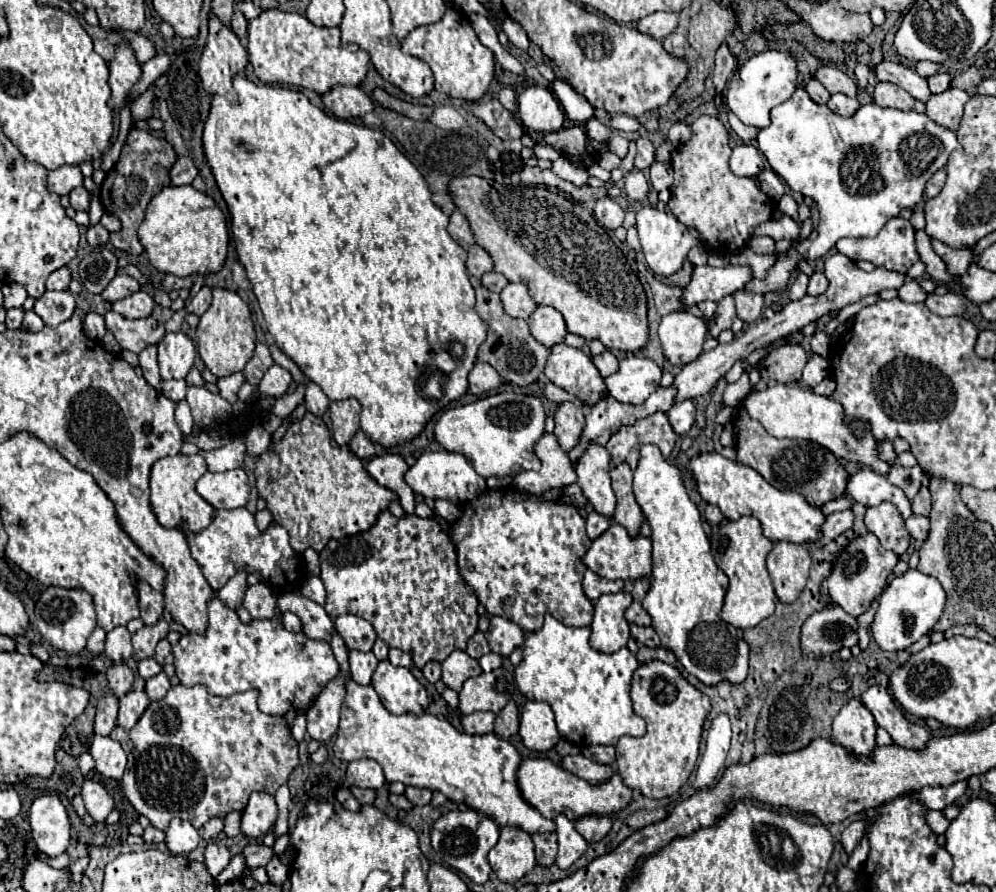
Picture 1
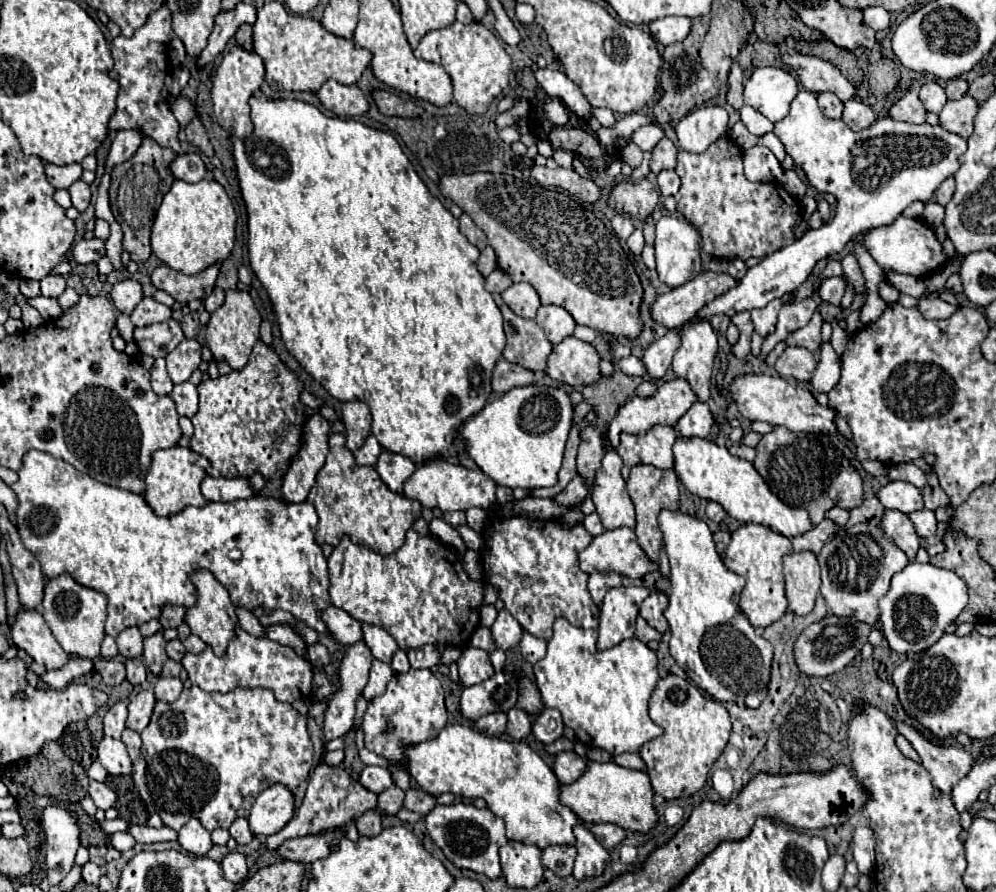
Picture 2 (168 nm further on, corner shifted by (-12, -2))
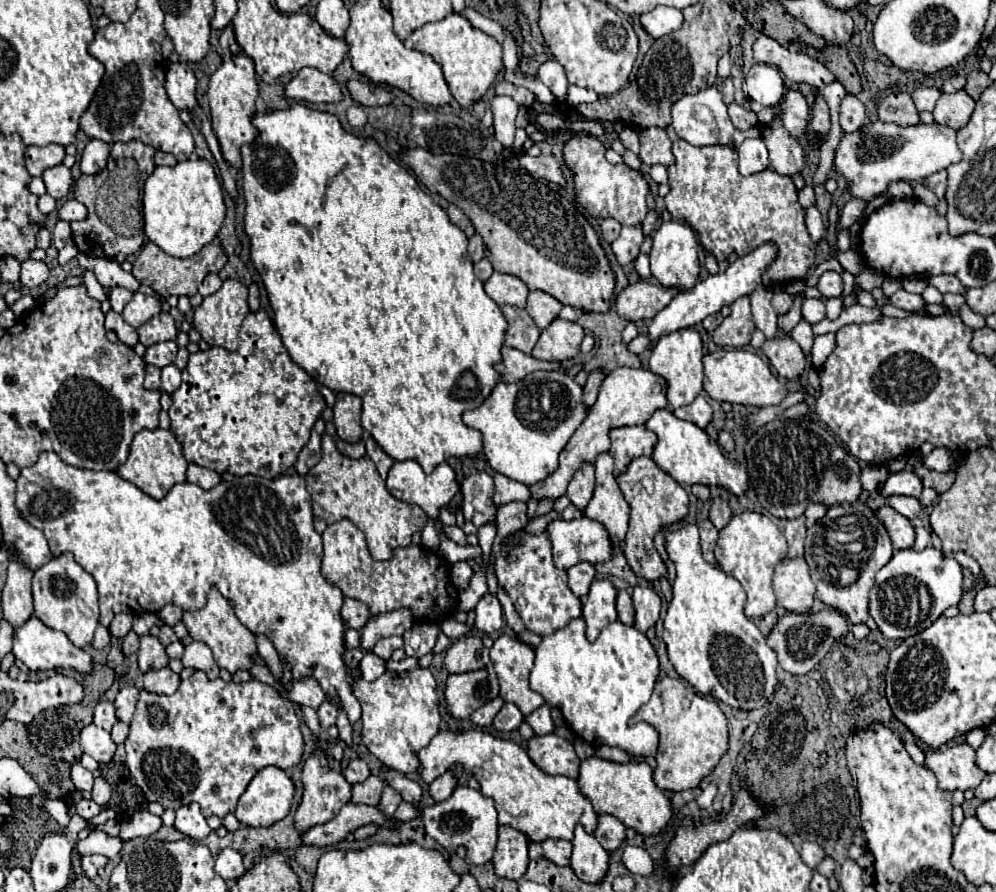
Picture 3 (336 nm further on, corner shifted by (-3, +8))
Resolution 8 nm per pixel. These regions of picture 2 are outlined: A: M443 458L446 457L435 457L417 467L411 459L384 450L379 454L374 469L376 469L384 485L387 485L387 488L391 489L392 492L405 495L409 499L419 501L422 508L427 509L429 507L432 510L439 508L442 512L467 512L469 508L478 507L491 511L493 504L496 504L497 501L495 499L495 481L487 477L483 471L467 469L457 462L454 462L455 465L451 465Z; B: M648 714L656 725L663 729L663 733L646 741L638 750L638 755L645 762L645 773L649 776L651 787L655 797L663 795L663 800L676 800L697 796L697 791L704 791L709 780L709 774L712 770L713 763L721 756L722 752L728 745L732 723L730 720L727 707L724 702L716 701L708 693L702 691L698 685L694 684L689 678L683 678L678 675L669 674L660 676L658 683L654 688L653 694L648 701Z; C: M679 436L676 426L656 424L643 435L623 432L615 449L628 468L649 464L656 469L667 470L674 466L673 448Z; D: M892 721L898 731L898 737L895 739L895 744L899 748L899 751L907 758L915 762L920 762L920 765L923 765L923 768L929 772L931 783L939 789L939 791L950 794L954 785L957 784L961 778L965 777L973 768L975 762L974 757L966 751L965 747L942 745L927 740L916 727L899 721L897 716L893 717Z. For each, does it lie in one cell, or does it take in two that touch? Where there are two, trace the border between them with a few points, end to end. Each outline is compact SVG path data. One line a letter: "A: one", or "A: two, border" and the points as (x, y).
A: two, border (416, 466), (414, 471), (404, 481), (402, 494)
B: one
C: one
D: two, border (898, 734), (910, 744), (920, 761)

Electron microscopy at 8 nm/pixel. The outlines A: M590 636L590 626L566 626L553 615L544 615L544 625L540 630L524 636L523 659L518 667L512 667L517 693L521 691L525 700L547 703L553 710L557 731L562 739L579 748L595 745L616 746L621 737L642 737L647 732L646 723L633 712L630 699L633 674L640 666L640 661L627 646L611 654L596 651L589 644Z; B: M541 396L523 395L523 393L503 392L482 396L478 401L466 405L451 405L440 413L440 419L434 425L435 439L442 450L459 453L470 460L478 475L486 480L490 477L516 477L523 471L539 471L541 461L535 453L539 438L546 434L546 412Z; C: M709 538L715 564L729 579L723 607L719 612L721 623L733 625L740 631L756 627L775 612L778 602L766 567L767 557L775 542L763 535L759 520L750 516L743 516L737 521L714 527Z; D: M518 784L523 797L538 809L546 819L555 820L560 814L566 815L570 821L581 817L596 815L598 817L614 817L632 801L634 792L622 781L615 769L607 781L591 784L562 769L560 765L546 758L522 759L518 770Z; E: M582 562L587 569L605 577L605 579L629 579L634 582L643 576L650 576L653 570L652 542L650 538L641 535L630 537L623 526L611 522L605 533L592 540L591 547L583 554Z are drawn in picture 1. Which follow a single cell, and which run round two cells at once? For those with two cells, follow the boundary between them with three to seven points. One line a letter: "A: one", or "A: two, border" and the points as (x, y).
A: one
B: one
C: one
D: one
E: one

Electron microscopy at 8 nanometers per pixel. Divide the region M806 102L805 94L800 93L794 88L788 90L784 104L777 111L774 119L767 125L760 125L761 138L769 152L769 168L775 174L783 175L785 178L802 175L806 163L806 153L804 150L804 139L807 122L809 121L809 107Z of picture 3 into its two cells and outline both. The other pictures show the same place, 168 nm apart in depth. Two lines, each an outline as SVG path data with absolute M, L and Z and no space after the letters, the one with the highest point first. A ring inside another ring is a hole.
M791 88L786 94L784 104L781 105L781 109L776 114L781 117L784 128L790 132L790 135L801 141L804 141L803 135L807 133L808 106L805 94Z
M777 115L760 128L762 142L769 152L770 170L785 178L802 175L807 164L804 142L790 135Z

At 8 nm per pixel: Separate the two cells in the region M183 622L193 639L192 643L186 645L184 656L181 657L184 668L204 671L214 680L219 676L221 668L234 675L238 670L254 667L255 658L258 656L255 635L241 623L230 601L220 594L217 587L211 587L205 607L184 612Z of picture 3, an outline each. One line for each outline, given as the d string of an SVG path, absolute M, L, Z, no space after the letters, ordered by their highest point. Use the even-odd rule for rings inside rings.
M211 587L205 607L184 612L183 622L193 641L202 642L210 647L220 668L234 675L238 670L254 667L255 658L258 656L255 635L241 623L230 601L220 594L217 587Z
M193 641L186 645L184 656L181 657L181 660L184 668L204 671L211 680L219 676L221 668L215 661L214 654L210 647L202 642Z

